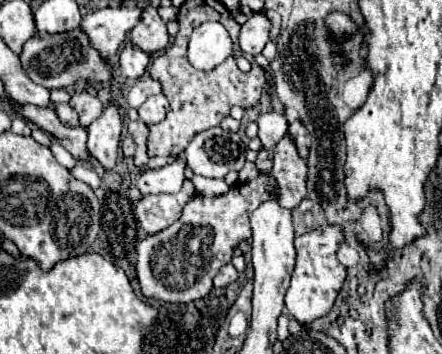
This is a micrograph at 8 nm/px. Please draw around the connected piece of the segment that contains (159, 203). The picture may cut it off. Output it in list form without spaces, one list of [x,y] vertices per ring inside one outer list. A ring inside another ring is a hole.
[[[185,180],[177,194],[143,196],[135,206],[135,216],[147,234],[161,232],[179,220],[181,210],[191,196],[195,196],[195,186],[191,180]]]

